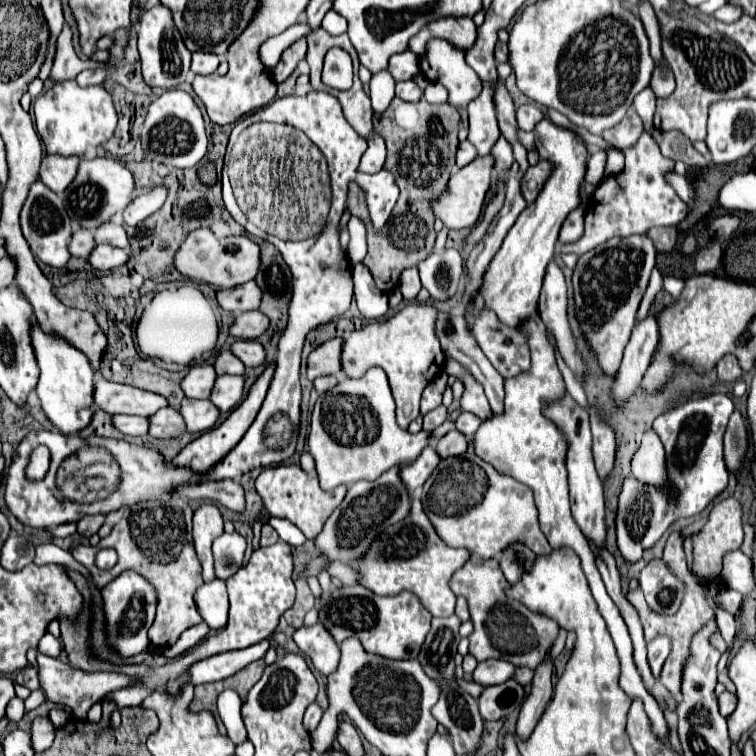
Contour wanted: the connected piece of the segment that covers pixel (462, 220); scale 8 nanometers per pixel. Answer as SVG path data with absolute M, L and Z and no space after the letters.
M492 156L474 158L470 164L456 170L448 180L446 190L430 204L434 216L440 218L444 222L444 226L450 230L472 228L478 222L480 212L484 208L484 198L486 198L486 192L490 186L490 172L492 172Z

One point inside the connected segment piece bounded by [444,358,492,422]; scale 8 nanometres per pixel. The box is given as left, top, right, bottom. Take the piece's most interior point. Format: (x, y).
(473, 400)

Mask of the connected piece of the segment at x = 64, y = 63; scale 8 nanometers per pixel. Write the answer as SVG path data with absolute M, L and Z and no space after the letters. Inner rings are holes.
M64 26L62 34L58 36L58 46L56 46L56 58L54 58L54 66L50 72L50 80L56 82L64 82L64 80L72 80L76 78L78 72L82 70L102 68L105 62L95 62L93 60L80 60L74 52L72 46L72 32L68 26Z

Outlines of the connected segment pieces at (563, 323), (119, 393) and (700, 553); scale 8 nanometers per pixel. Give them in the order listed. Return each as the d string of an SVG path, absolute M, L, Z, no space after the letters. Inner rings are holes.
M552 260L546 268L544 286L540 292L540 302L538 302L538 314L542 322L552 330L566 364L574 370L574 374L580 374L584 368L584 362L580 354L576 352L574 338L570 334L570 324L566 318L566 304L568 304L568 296L566 296L564 274L558 268L558 264Z
M96 376L96 380L94 380L94 394L92 396L94 396L94 404L108 414L152 416L160 408L168 406L166 398L162 398L154 392L108 382L100 376Z
M722 500L720 504L716 504L712 508L708 522L698 534L692 536L694 542L694 566L692 572L696 572L696 576L700 580L710 580L716 578L722 570L722 554L728 550L736 550L743 543L743 510L738 504L738 500Z

